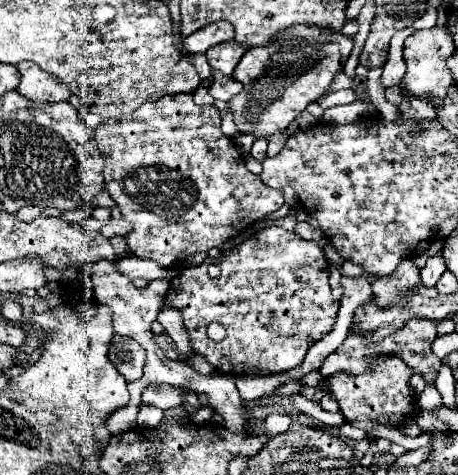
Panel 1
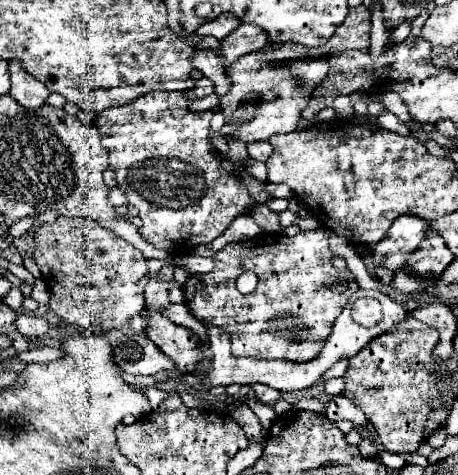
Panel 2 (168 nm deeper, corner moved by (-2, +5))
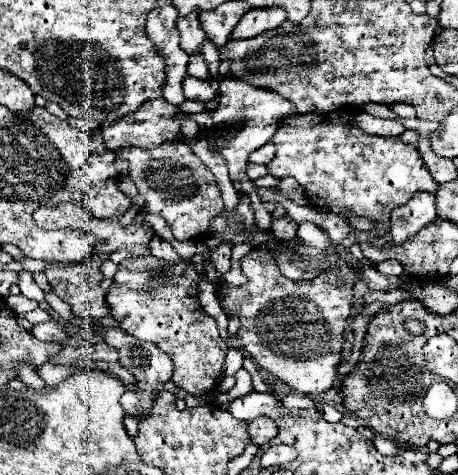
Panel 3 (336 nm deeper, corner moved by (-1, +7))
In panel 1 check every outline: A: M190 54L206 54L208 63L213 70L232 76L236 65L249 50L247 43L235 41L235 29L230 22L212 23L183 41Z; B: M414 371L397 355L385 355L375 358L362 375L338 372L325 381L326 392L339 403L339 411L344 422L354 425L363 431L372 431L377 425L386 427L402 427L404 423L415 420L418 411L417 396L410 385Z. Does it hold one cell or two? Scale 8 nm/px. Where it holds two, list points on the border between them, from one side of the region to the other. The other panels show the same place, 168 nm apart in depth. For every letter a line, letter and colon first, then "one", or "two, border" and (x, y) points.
A: two, border (234, 40), (218, 42), (204, 53)
B: one

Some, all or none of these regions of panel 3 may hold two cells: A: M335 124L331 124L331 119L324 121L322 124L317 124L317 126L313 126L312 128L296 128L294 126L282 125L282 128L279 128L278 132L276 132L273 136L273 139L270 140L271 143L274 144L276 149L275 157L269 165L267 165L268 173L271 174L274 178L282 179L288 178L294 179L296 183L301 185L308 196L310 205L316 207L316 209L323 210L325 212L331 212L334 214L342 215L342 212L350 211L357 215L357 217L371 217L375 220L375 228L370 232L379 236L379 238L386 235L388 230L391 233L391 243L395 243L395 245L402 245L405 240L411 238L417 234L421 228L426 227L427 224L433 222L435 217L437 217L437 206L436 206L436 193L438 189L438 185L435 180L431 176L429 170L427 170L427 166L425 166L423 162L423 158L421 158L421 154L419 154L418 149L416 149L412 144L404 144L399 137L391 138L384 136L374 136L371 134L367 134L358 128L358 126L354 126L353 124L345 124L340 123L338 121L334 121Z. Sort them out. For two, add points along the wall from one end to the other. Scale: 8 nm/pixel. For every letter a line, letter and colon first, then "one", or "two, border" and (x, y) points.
A: two, border (435, 195), (429, 191), (419, 190), (405, 203), (398, 205), (389, 214), (390, 229)

